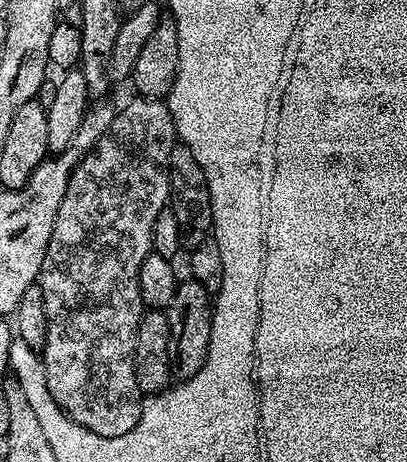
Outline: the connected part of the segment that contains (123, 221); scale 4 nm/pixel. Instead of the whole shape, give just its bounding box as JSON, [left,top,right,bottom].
[37,99,177,437]

